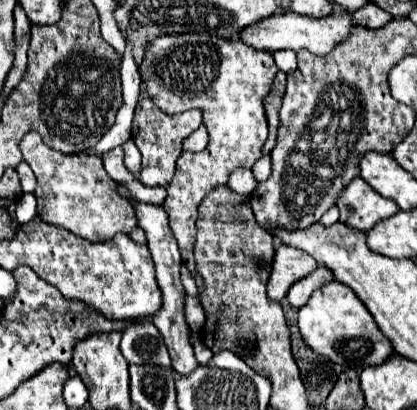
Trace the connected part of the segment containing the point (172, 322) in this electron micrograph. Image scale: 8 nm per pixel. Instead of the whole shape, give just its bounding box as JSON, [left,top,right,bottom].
[117,183,199,375]

